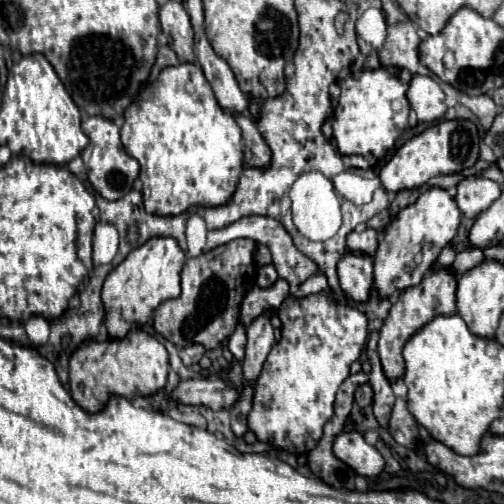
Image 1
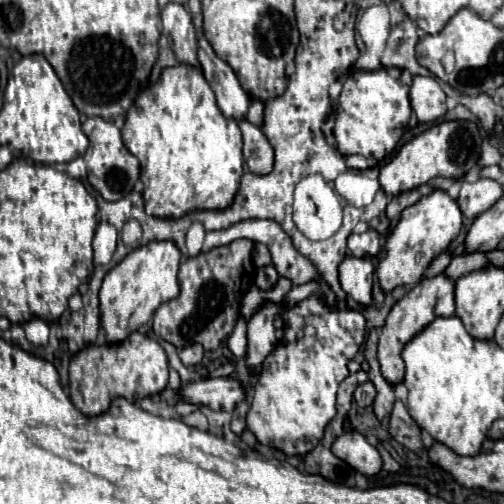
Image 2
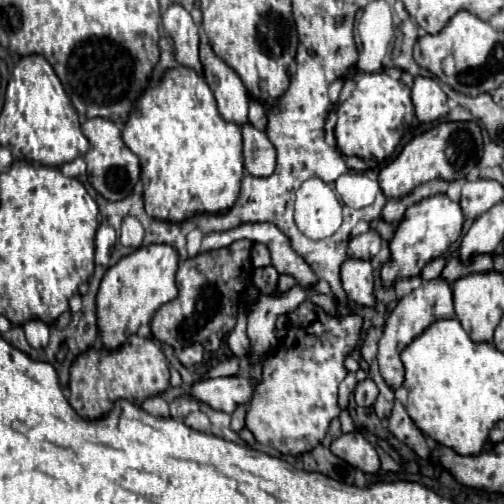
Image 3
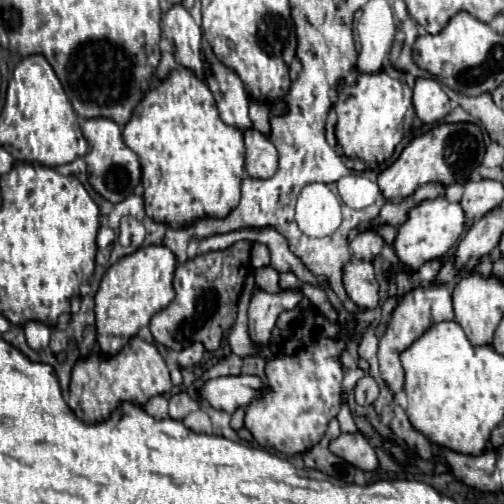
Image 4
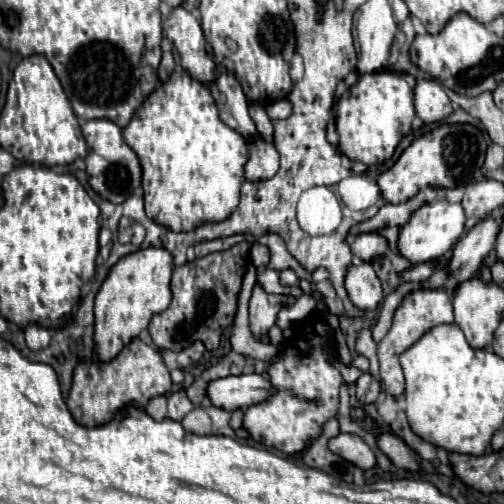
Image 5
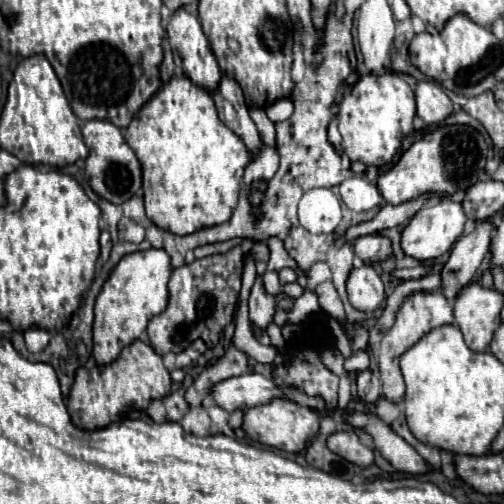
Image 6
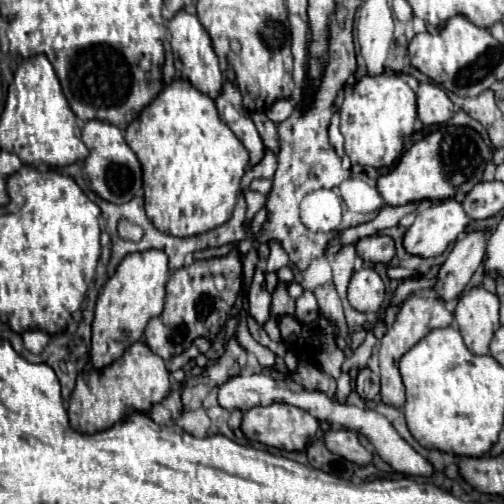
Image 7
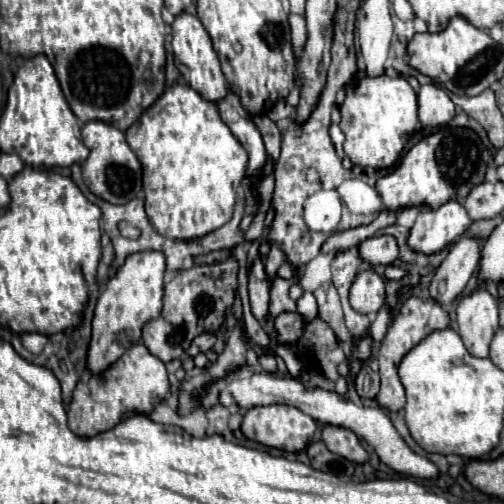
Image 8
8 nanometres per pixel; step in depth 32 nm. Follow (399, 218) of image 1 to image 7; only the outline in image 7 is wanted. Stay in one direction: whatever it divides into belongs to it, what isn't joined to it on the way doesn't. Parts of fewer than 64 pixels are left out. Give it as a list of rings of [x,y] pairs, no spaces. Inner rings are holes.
[[[442,200],[418,212],[414,224],[404,234],[404,248],[412,256],[432,258],[448,250],[470,224],[464,208],[456,200]]]

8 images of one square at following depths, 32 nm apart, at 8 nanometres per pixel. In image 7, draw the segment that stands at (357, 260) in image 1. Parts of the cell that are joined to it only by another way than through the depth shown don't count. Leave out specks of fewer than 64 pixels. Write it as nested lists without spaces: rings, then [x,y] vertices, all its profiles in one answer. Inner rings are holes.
[[[360,268],[348,284],[348,300],[358,312],[376,312],[384,302],[384,282],[374,268]]]

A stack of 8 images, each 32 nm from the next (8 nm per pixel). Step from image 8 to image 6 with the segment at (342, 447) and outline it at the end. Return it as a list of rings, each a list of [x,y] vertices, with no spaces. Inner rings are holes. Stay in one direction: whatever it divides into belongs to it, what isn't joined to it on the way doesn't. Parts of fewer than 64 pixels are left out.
[[[336,432],[328,438],[328,448],[360,468],[368,468],[374,464],[374,452],[364,446],[354,432]]]

